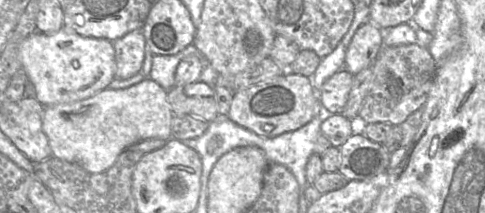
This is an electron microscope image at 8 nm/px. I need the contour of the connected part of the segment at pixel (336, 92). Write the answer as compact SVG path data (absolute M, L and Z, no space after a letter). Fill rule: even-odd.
M341 70L323 84L319 92L321 107L329 113L341 114L352 88L354 75Z

